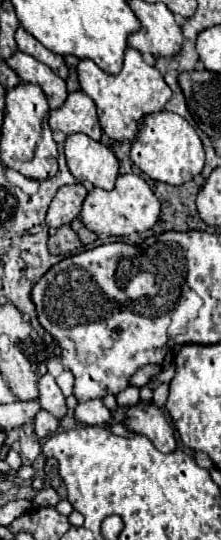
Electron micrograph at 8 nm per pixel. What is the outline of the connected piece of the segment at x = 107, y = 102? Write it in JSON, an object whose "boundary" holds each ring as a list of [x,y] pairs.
{"boundary":[[[126,47],[124,51],[124,67],[120,73],[110,75],[102,71],[92,59],[82,59],[76,67],[80,89],[96,103],[98,109],[98,121],[102,125],[102,131],[116,141],[134,141],[134,135],[138,131],[138,123],[142,121],[142,115],[162,111],[166,101],[172,97],[170,87],[166,87],[164,77],[160,71],[152,65],[148,65],[142,55]]]}

